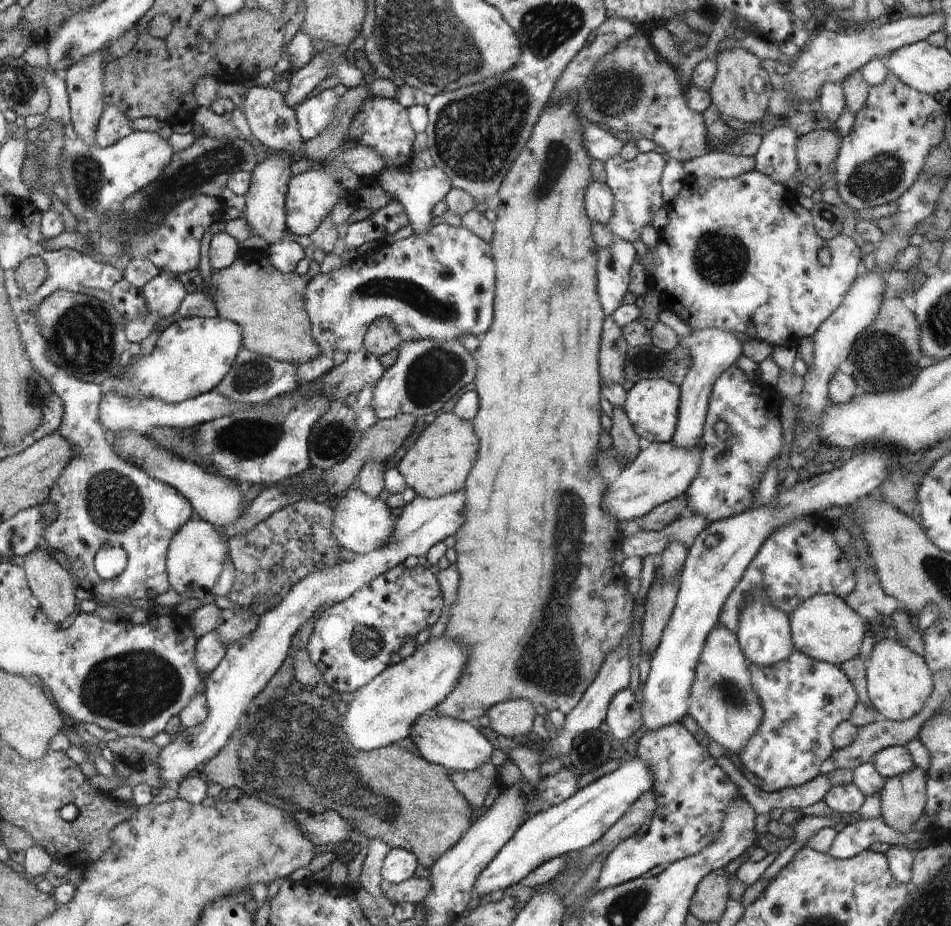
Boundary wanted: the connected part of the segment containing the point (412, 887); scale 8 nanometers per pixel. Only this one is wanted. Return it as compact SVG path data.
M416 876L398 884L390 884L383 880L381 891L395 906L403 902L410 902L410 904L418 906L432 891L432 884L428 879L417 878Z

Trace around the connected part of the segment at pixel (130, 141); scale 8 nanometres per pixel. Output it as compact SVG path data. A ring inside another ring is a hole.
M34 67L40 74L44 88L50 96L50 110L46 113L62 124L64 146L62 164L60 164L61 185L66 188L66 207L79 222L91 224L100 214L104 214L112 204L123 205L123 201L136 192L143 191L148 184L159 179L175 155L168 139L156 132L135 131L118 140L112 146L101 148L86 146L84 140L72 128L71 112L67 87L62 75L49 72L44 68Z

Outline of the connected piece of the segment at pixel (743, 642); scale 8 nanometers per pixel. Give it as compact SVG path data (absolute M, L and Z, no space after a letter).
M758 594L754 600L748 600L748 604L742 608L736 638L747 662L758 668L780 664L780 662L788 660L788 656L794 650L789 616L782 610L774 608L772 604L768 604L766 596L762 596L762 594Z

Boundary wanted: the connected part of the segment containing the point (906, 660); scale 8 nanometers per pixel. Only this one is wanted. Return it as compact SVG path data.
M884 639L875 644L865 672L872 705L881 718L890 721L902 722L916 716L934 690L933 674L928 670L923 656L918 656L897 640Z

